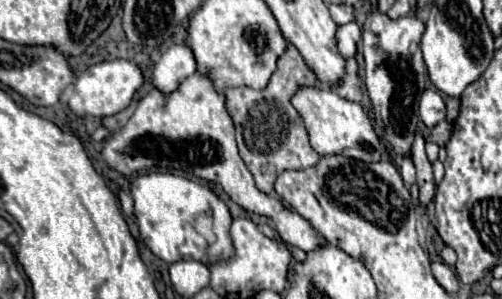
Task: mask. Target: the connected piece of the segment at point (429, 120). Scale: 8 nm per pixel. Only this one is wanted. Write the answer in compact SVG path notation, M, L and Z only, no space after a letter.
M426 89L420 99L420 119L428 129L432 129L436 123L444 121L446 105L444 97L436 89Z

